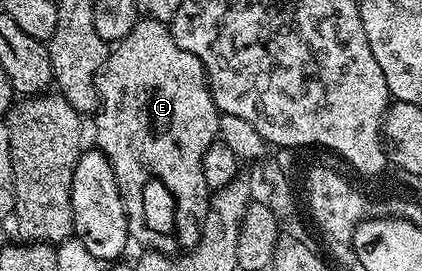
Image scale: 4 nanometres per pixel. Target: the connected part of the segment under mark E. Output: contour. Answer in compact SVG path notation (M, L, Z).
M145 17L137 20L134 31L130 31L130 35L126 35L111 46L109 55L104 61L104 67L100 71L98 88L100 90L100 107L94 117L96 120L94 145L106 155L106 159L116 176L118 191L122 195L122 203L128 220L129 238L135 244L137 241L138 244L144 245L140 247L148 251L169 255L187 253L189 249L200 242L200 235L204 231L204 220L210 204L210 182L204 177L204 156L211 145L217 144L220 136L220 113L216 108L212 93L208 89L208 76L198 59L198 55L190 55L190 51L182 51L182 47L178 47L178 43L174 43L174 35L169 22L155 21Z

